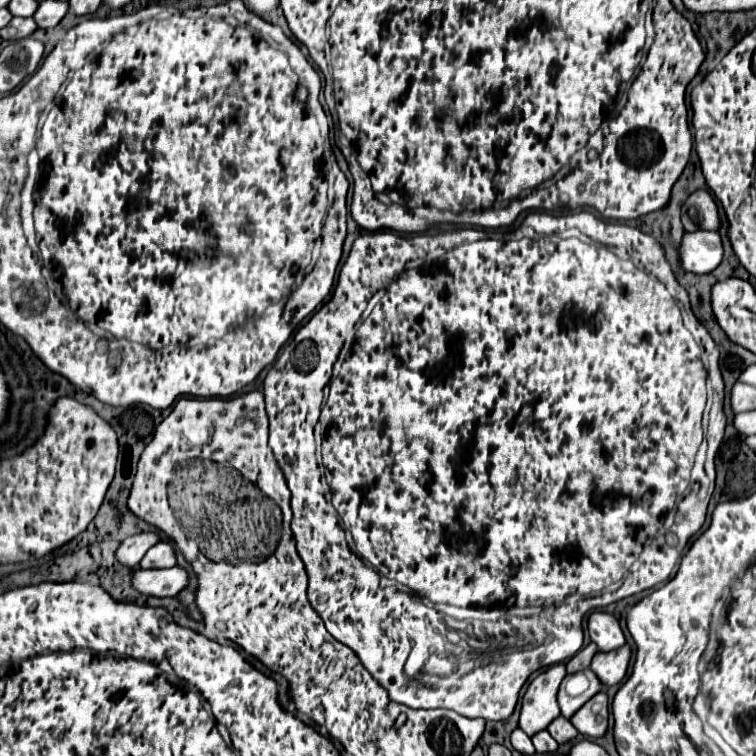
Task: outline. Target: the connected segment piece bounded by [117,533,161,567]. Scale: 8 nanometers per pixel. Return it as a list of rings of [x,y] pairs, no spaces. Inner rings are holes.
[[[139,533],[139,535],[133,535],[133,537],[127,537],[121,547],[117,549],[117,559],[125,565],[137,565],[143,555],[155,545],[161,541],[161,535],[159,533]]]

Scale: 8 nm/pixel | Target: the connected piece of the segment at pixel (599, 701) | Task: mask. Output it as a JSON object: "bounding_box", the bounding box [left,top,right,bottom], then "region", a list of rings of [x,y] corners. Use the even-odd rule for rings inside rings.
{"bounding_box":[571,691,609,737],"region":[[[605,691],[597,693],[593,699],[589,699],[573,717],[571,723],[577,727],[581,735],[587,737],[603,737],[607,733],[609,725],[609,697]]]}

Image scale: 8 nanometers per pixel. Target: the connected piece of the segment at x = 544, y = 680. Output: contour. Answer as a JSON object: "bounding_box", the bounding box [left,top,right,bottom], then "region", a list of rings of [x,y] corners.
{"bounding_box":[519,663,567,737],"region":[[[559,663],[539,673],[529,683],[521,699],[521,717],[519,717],[519,727],[529,737],[547,729],[547,725],[561,715],[561,709],[557,703],[557,691],[565,675],[567,675],[567,669],[563,663]]]}

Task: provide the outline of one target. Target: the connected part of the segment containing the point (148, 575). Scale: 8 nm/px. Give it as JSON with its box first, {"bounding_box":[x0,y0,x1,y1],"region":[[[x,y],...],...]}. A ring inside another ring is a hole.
{"bounding_box":[133,567,189,597],"region":[[[183,567],[173,569],[137,569],[133,587],[143,595],[175,597],[189,585],[189,573]]]}

